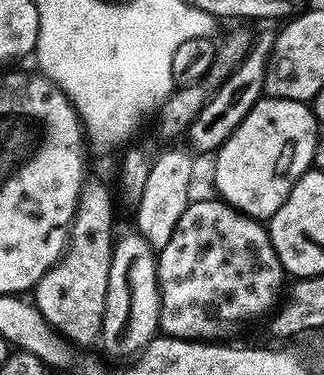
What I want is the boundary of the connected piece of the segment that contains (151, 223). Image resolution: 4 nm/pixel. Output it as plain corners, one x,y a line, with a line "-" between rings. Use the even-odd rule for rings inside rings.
188,147
185,148
169,148
156,155
147,182
143,186
143,194
139,196
135,206
137,207
136,231
147,238
156,251
161,251
167,244
180,216
191,203
191,184
195,166
190,154
192,151

